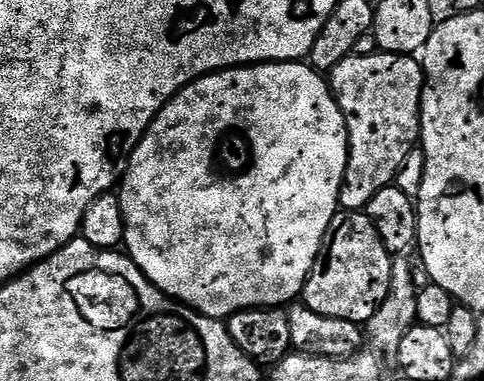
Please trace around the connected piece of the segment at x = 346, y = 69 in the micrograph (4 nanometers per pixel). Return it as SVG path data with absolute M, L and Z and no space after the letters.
M379 50L370 56L352 55L344 58L344 62L330 69L328 83L346 119L350 143L348 166L338 203L345 211L357 212L365 209L366 204L372 202L376 194L380 194L380 190L391 187L397 181L400 166L404 166L404 158L408 158L410 151L419 143L422 131L424 73L421 63L414 56L397 56Z

